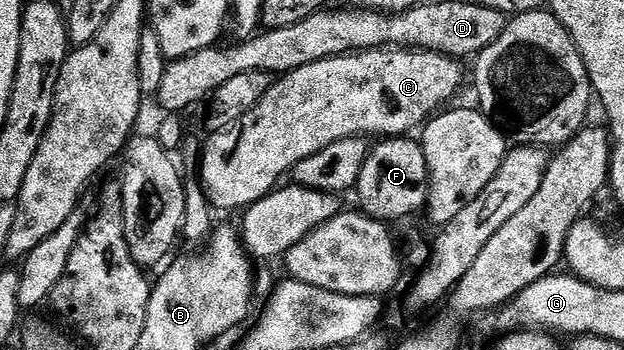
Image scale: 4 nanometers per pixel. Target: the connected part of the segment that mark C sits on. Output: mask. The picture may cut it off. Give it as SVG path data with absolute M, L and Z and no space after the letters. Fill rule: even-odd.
M376 49L373 51L357 51L349 55L334 55L321 61L313 61L313 65L301 65L301 69L293 69L287 75L276 78L272 82L271 88L261 97L261 101L249 113L242 115L235 123L216 130L215 135L203 147L203 160L199 163L198 182L201 184L204 193L207 195L207 202L211 204L216 212L236 211L242 212L248 207L252 207L261 197L265 197L270 191L276 190L279 178L283 174L290 172L305 157L313 157L313 153L321 153L325 145L331 145L338 139L357 139L360 137L396 137L406 136L416 129L422 128L432 115L440 109L446 108L452 102L451 98L459 91L459 86L463 83L463 67L458 58L449 55L440 55L437 51L420 51L418 49Z

